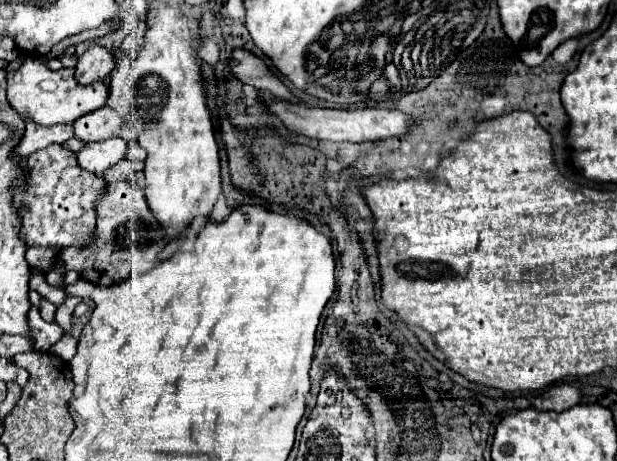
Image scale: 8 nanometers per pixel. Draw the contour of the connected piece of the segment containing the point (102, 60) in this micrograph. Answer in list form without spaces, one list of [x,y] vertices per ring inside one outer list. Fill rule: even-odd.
[[[90,46],[80,58],[74,68],[74,78],[78,84],[86,86],[106,78],[114,68],[114,56],[110,50],[102,46]]]

